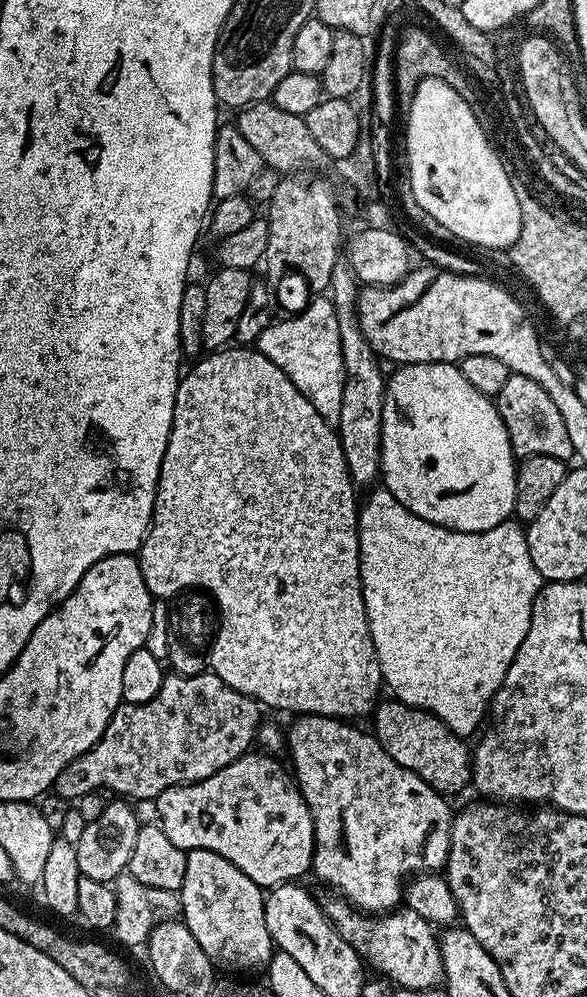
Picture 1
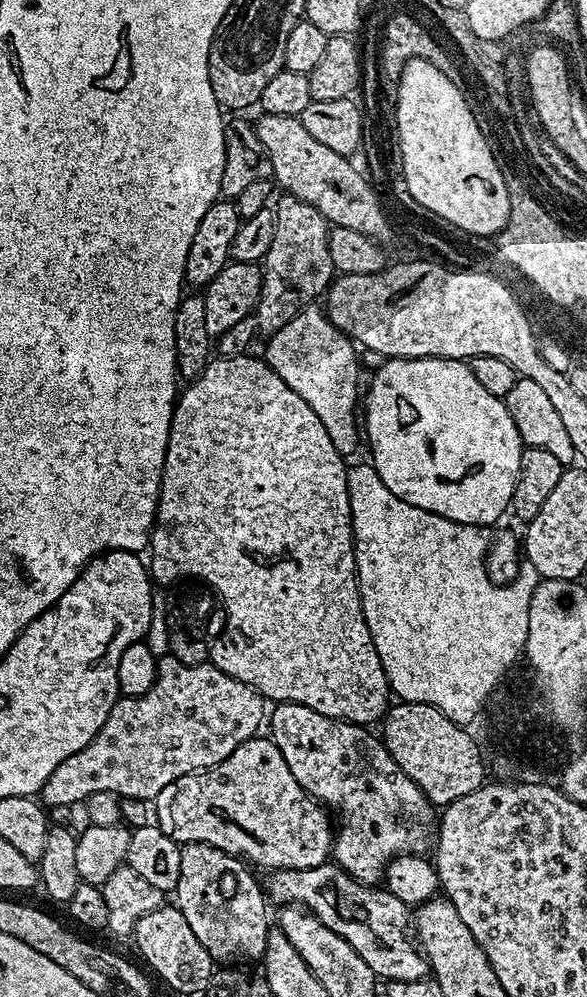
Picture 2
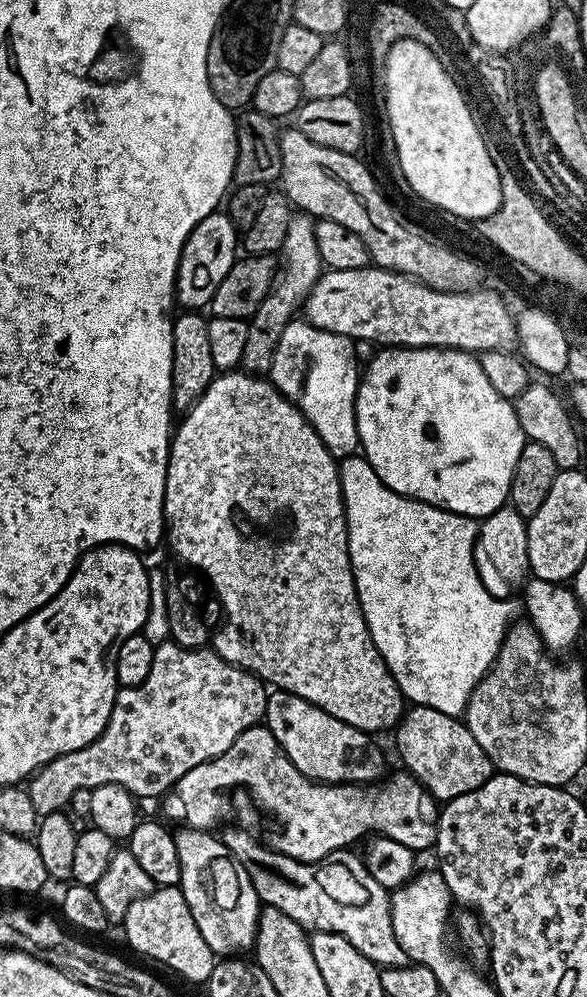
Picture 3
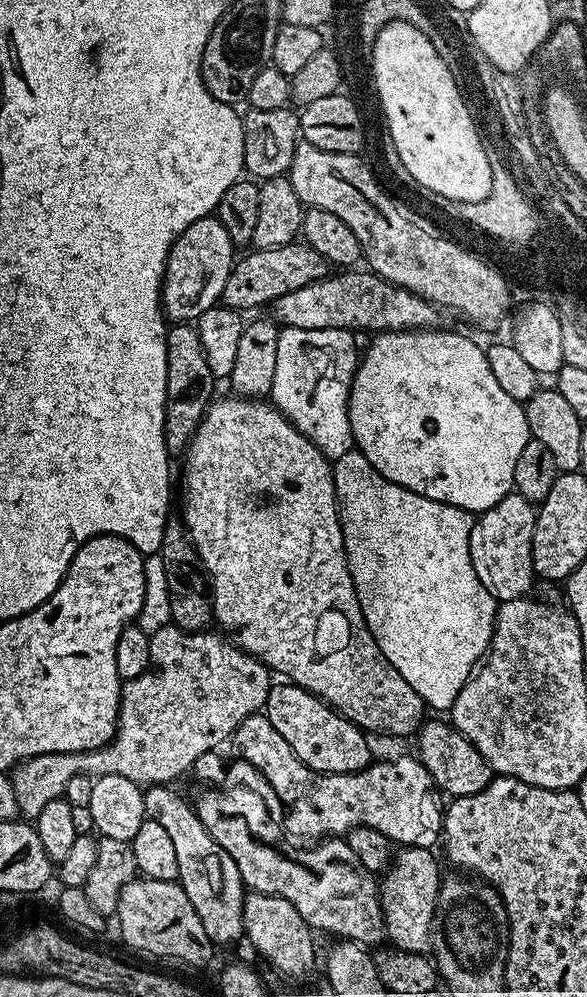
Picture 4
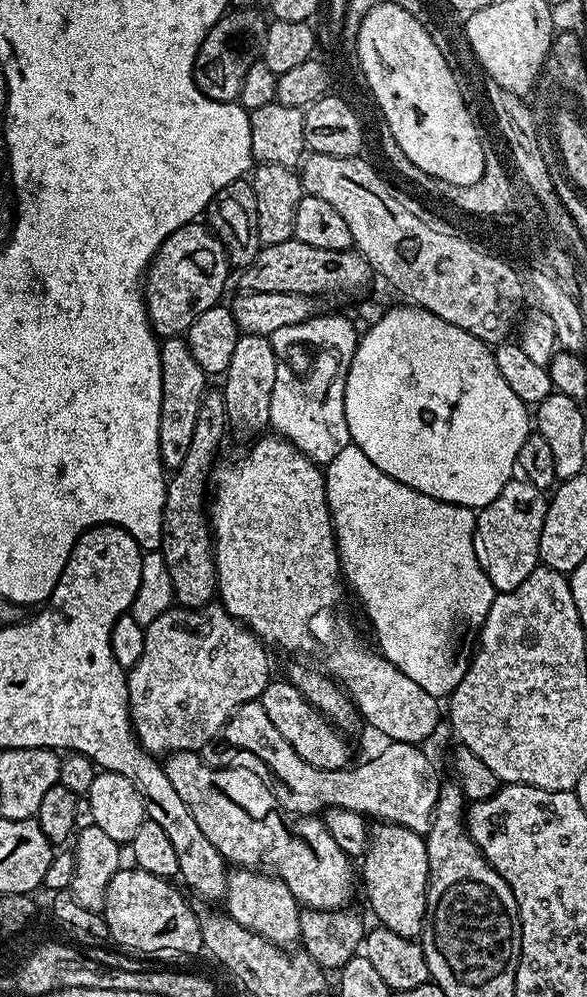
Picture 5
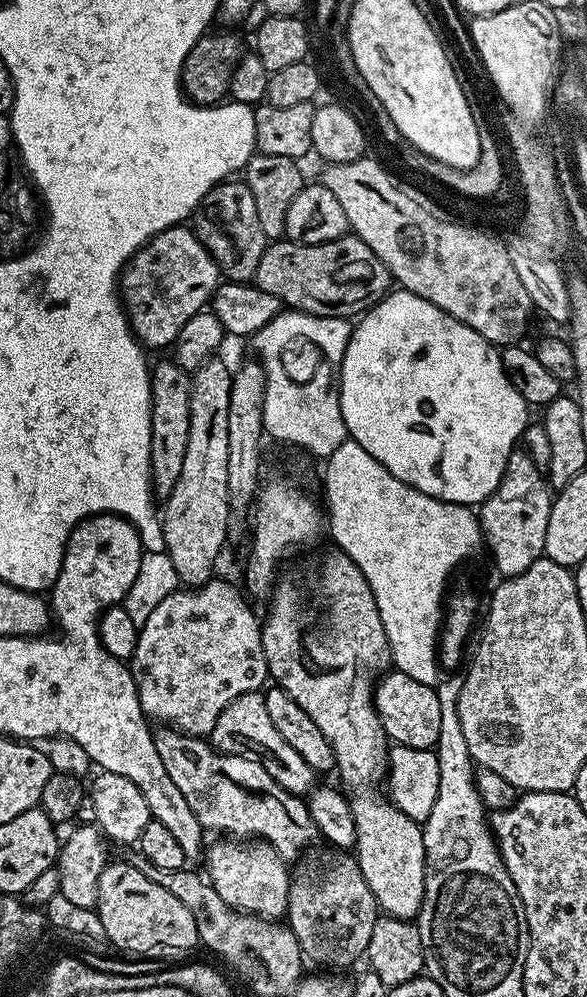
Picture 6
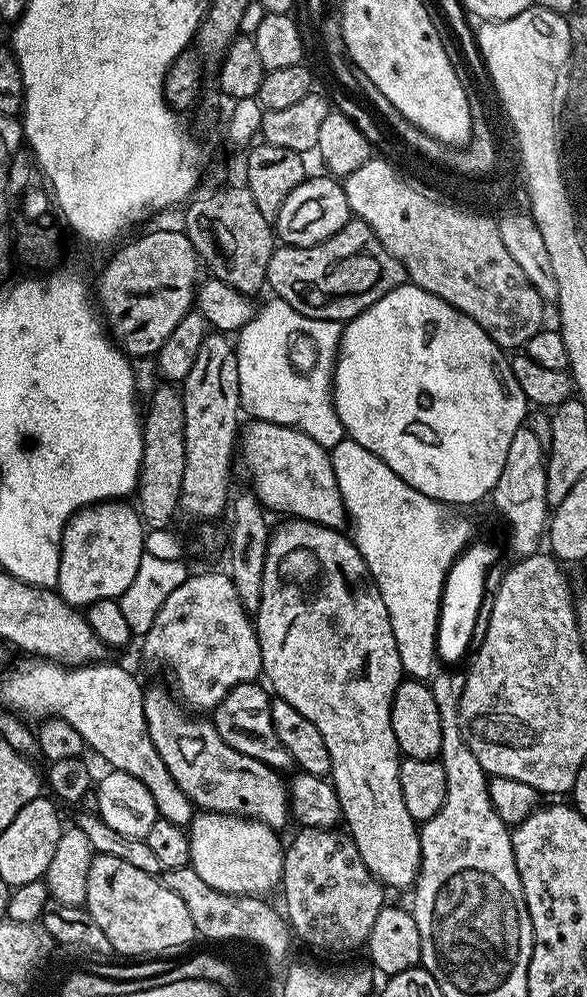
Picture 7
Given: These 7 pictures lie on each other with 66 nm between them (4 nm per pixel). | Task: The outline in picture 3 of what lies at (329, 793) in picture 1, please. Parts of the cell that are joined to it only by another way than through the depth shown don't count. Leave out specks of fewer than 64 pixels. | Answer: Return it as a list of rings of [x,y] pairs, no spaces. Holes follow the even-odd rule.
[[[269,691],[263,723],[282,746],[286,758],[306,778],[319,784],[372,784],[385,775],[384,756],[369,733],[334,718],[334,714],[326,714],[326,710],[298,698],[298,694]]]

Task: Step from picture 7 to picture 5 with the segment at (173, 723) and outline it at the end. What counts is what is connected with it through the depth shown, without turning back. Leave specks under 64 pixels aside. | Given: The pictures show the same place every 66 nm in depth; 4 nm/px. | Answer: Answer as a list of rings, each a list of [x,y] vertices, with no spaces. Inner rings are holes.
[[[199,751],[174,752],[167,757],[168,761],[166,760],[162,767],[166,770],[170,783],[174,785],[174,791],[181,796],[182,802],[186,802],[186,810],[194,814],[194,822],[198,822],[202,834],[206,834],[206,838],[214,842],[214,846],[225,861],[249,870],[257,866],[261,869],[269,868],[264,870],[282,881],[290,890],[290,894],[294,894],[296,901],[305,909],[324,912],[347,909],[352,895],[356,892],[355,886],[352,885],[353,861],[344,853],[342,846],[334,842],[334,834],[330,834],[323,819],[315,815],[297,815],[296,821],[287,820],[284,817],[285,809],[282,804],[280,809],[280,804],[276,801],[277,793],[259,771],[251,772],[248,768],[211,768],[200,755]]]

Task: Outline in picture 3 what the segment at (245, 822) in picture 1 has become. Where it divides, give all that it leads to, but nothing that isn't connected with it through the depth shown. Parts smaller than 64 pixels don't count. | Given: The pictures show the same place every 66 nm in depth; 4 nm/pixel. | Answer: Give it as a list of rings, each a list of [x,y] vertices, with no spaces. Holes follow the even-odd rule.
[[[257,726],[255,728],[247,728],[242,734],[238,734],[238,738],[234,742],[234,746],[230,746],[230,750],[226,750],[218,758],[207,760],[202,766],[194,766],[194,770],[190,770],[179,780],[174,786],[174,793],[180,799],[180,808],[184,811],[183,823],[190,828],[198,828],[201,830],[215,829],[216,820],[224,820],[232,812],[232,791],[235,788],[245,788],[248,791],[248,796],[252,799],[252,804],[260,812],[265,812],[272,821],[268,824],[268,840],[266,839],[267,847],[274,852],[281,852],[283,856],[289,856],[295,860],[301,860],[307,864],[319,864],[327,861],[329,854],[347,849],[352,846],[359,836],[367,837],[369,834],[379,834],[390,838],[394,842],[402,842],[402,846],[413,850],[421,850],[420,848],[431,849],[436,843],[436,820],[440,817],[440,808],[438,802],[427,792],[421,784],[412,777],[407,770],[399,770],[392,777],[381,779],[375,786],[372,784],[319,784],[316,780],[306,778],[306,774],[302,774],[302,770],[298,770],[298,766],[294,766],[294,762],[290,762],[290,758],[286,758],[286,754],[282,750],[282,746],[278,746],[278,742],[274,738],[274,734],[270,734],[267,726]]]

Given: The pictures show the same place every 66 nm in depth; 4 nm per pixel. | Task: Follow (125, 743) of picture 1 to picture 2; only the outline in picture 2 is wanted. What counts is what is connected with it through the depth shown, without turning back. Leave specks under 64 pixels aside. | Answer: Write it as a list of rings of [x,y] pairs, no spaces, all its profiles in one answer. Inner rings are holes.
[[[171,654],[161,656],[156,665],[154,686],[150,686],[150,690],[141,696],[120,696],[92,741],[78,750],[78,754],[70,754],[70,758],[66,758],[66,762],[62,762],[62,766],[46,778],[44,787],[38,793],[39,799],[49,809],[67,810],[70,802],[87,800],[90,794],[99,792],[112,792],[121,798],[129,796],[132,800],[148,800],[159,792],[167,793],[178,778],[214,767],[230,758],[242,742],[257,735],[261,731],[260,723],[266,720],[264,707],[266,701],[260,693],[246,686],[246,682],[230,678],[230,674],[218,670],[210,662],[183,664]]]

